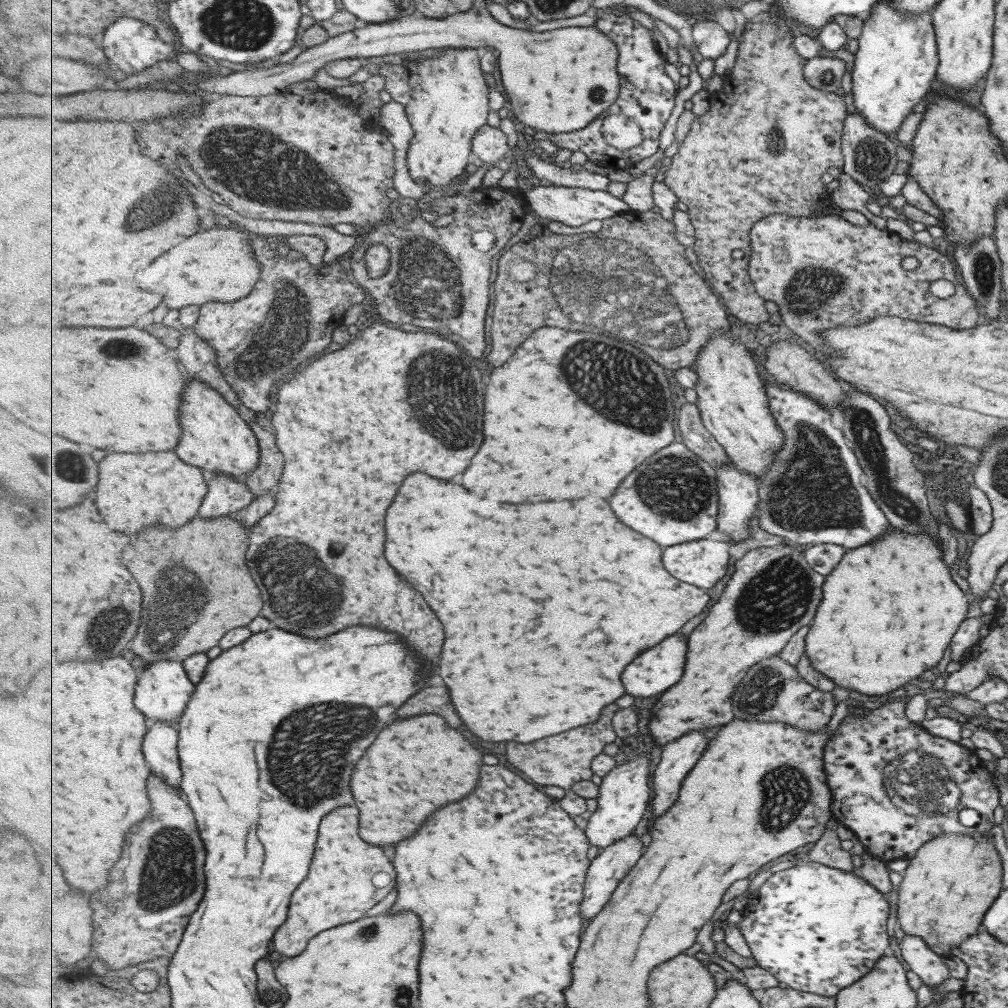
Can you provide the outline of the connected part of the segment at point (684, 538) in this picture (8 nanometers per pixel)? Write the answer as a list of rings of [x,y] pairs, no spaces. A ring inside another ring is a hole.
[[[675,442],[637,468],[637,472],[621,484],[611,504],[621,522],[665,548],[703,540],[718,529],[720,508],[716,467],[684,443]]]

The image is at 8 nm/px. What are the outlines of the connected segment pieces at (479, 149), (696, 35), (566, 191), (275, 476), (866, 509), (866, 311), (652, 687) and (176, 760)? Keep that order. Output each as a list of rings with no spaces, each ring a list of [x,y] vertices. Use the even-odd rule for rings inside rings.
[[[485,124],[481,127],[472,142],[474,154],[491,166],[504,165],[505,158],[509,157],[510,148],[507,136],[501,132],[499,127]]]
[[[713,18],[693,24],[693,38],[703,58],[717,58],[725,55],[731,45],[731,33]]]
[[[538,186],[534,188],[521,187],[517,191],[517,196],[521,196],[528,207],[544,222],[561,222],[567,226],[583,226],[589,220],[610,219],[625,211],[631,210],[631,206],[621,197],[615,197],[612,193],[589,188],[567,188],[567,186]]]
[[[260,419],[250,422],[256,433],[261,448],[261,462],[257,470],[247,474],[245,482],[250,486],[255,497],[275,494],[275,488],[281,482],[283,474],[283,454],[275,444],[275,436],[269,434],[269,425]]]
[[[764,375],[763,382],[769,382],[769,407],[772,408],[777,423],[785,432],[785,446],[776,462],[767,468],[767,474],[759,478],[759,510],[757,518],[761,519],[761,527],[771,534],[785,537],[804,548],[817,544],[836,544],[844,549],[855,549],[869,546],[877,538],[881,538],[891,526],[885,520],[883,512],[873,504],[867,490],[859,484],[861,468],[853,452],[845,446],[845,440],[837,428],[829,422],[829,412],[812,402],[807,396],[791,391],[786,385],[777,383],[770,375]]]
[[[776,214],[763,217],[755,223],[751,231],[751,262],[749,274],[757,292],[765,300],[779,306],[784,324],[795,334],[809,343],[815,350],[821,350],[825,356],[835,355],[831,348],[823,346],[821,331],[843,324],[863,323],[877,315],[889,315],[915,322],[941,325],[953,329],[973,328],[982,316],[975,300],[965,292],[955,275],[954,267],[945,255],[934,249],[913,241],[900,238],[887,229],[877,229],[871,224],[855,226],[837,214],[826,214],[813,218]],[[914,256],[918,266],[913,270],[904,270],[901,259]],[[933,280],[948,280],[954,285],[954,292],[947,298],[937,298],[929,293],[929,284]]]
[[[673,634],[669,640],[663,644],[657,644],[657,648],[647,650],[641,654],[633,664],[629,664],[629,672],[625,672],[625,688],[633,696],[655,696],[667,692],[669,688],[676,686],[677,682],[684,676],[685,666],[687,666],[687,656],[689,652],[689,636]]]
[[[150,722],[148,732],[144,740],[146,760],[150,770],[159,778],[165,780],[171,788],[177,788],[177,792],[189,800],[189,797],[181,789],[183,770],[179,753],[180,732],[175,722]]]

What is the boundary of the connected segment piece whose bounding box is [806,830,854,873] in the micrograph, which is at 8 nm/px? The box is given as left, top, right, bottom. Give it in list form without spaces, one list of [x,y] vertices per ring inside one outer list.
[[[835,830],[824,831],[824,834],[814,842],[806,858],[828,868],[853,873],[850,853],[839,848],[840,841]]]

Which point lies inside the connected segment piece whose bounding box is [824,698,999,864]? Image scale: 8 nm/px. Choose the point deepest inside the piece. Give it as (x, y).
(855, 757)

